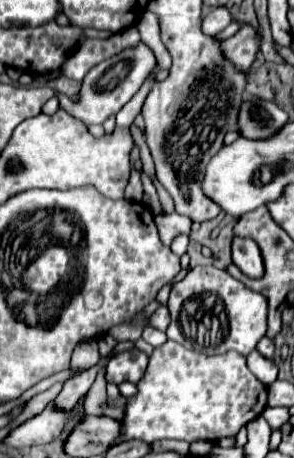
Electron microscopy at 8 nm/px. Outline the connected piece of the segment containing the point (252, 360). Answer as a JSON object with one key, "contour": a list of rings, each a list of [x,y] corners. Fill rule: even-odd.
{"contour":[[[259,351],[247,355],[247,367],[263,385],[271,385],[277,379],[277,365],[271,359],[265,359]]]}

